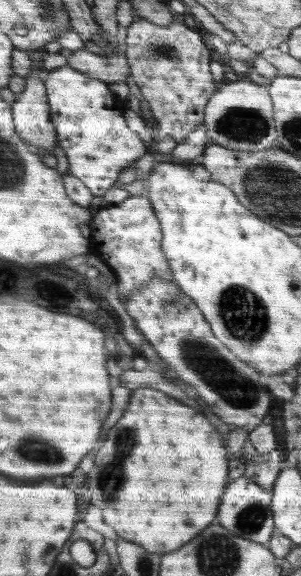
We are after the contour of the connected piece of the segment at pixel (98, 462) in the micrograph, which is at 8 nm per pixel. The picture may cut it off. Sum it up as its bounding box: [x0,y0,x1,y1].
[89,388,227,555]

